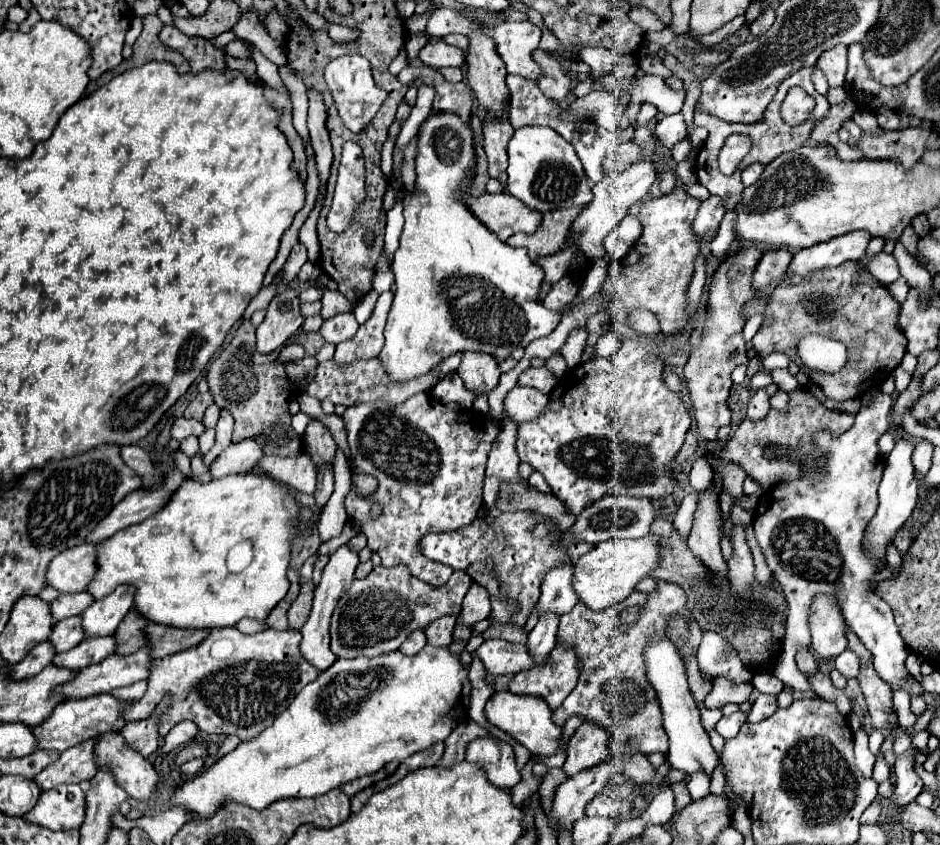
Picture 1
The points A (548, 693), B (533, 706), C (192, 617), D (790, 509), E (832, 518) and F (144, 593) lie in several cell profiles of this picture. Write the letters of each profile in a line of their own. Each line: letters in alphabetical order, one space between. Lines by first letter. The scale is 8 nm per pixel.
A
B
C F
D E

